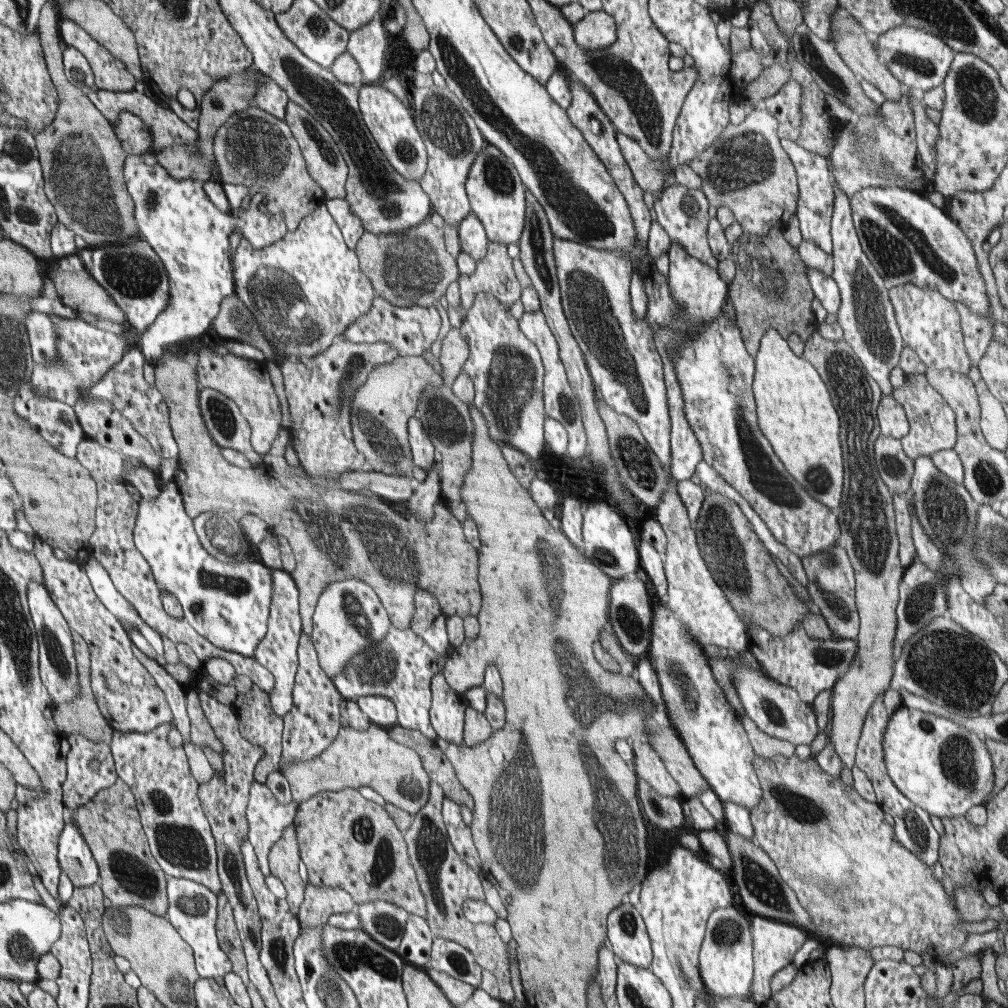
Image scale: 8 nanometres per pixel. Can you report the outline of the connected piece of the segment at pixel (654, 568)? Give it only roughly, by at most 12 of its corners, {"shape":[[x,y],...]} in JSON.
{"shape":[[640,540],[641,563],[661,604],[668,600],[664,555]]}

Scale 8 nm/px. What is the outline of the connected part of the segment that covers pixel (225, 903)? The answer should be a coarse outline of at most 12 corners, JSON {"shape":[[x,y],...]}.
{"shape":[[224,892],[217,896],[216,936],[232,970],[250,983],[242,940]]}

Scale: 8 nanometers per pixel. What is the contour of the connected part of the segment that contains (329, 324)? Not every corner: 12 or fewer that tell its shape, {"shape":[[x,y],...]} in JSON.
{"shape":[[324,203],[235,293],[276,358],[321,355],[377,297]]}

